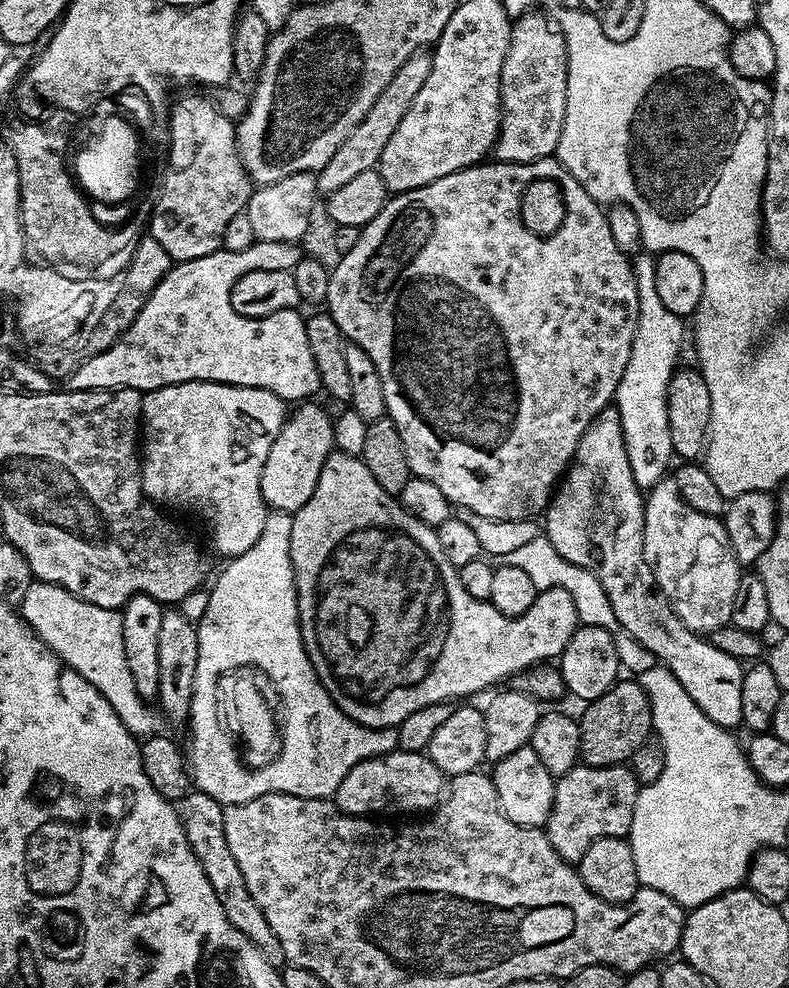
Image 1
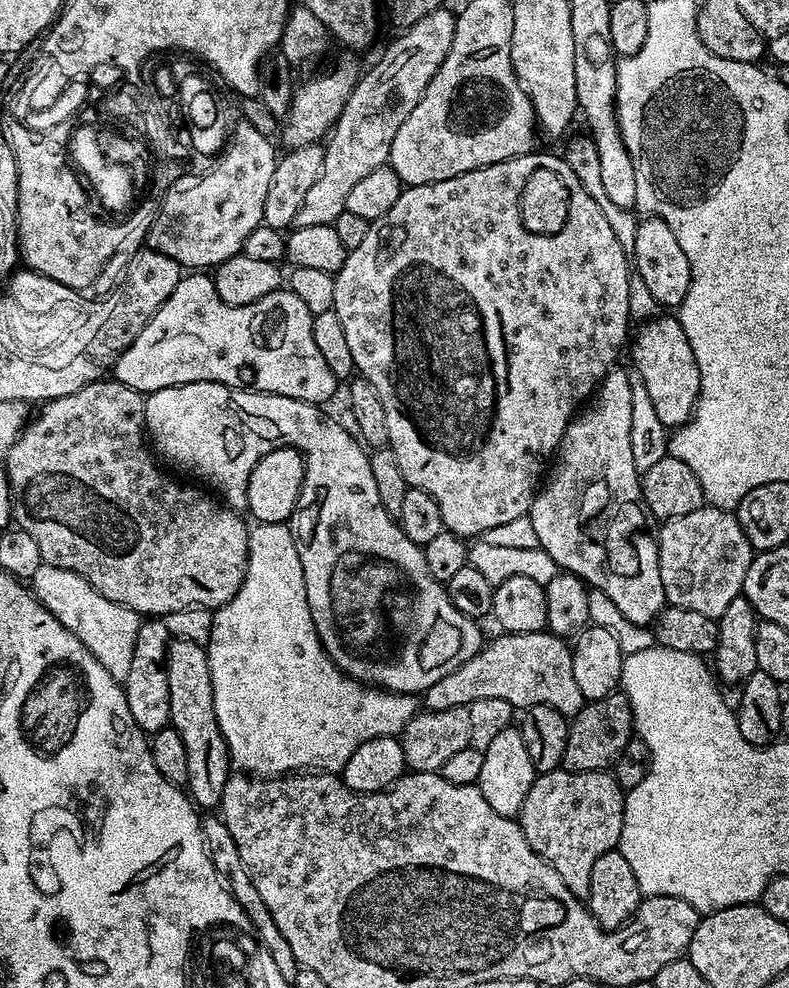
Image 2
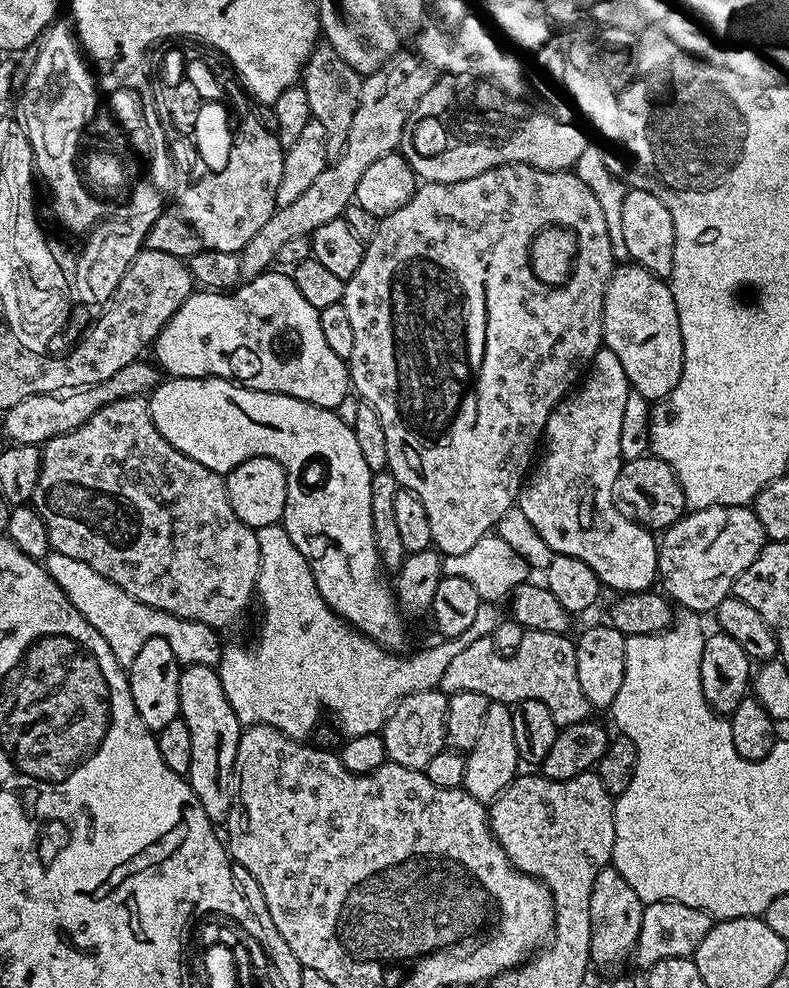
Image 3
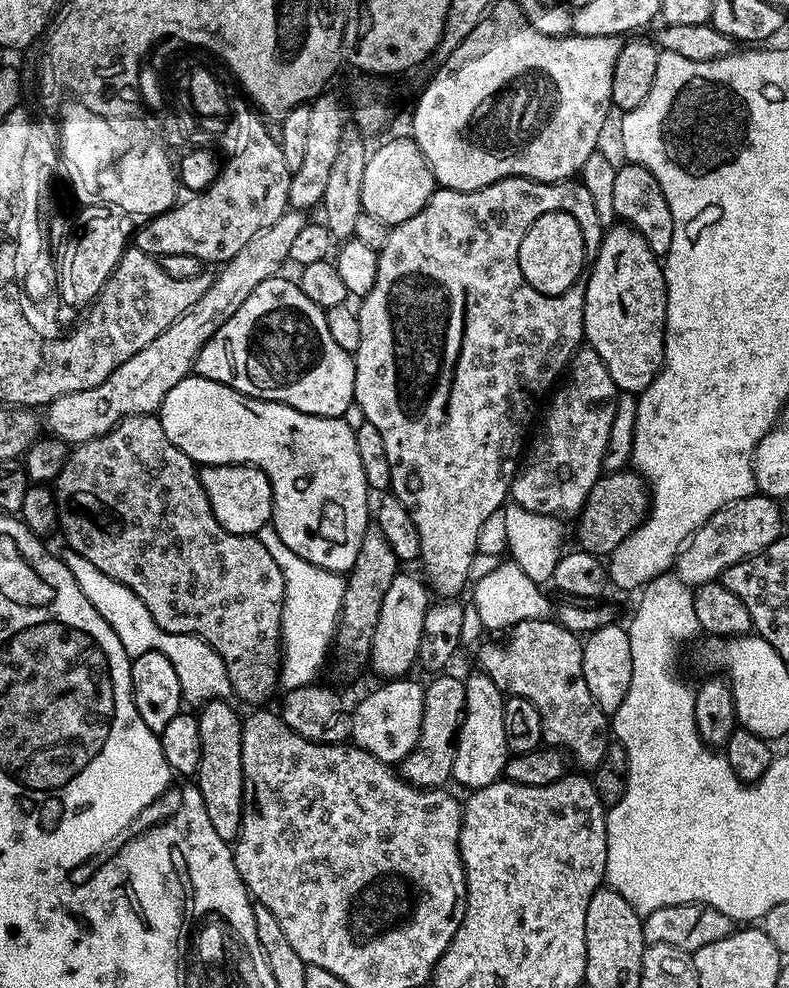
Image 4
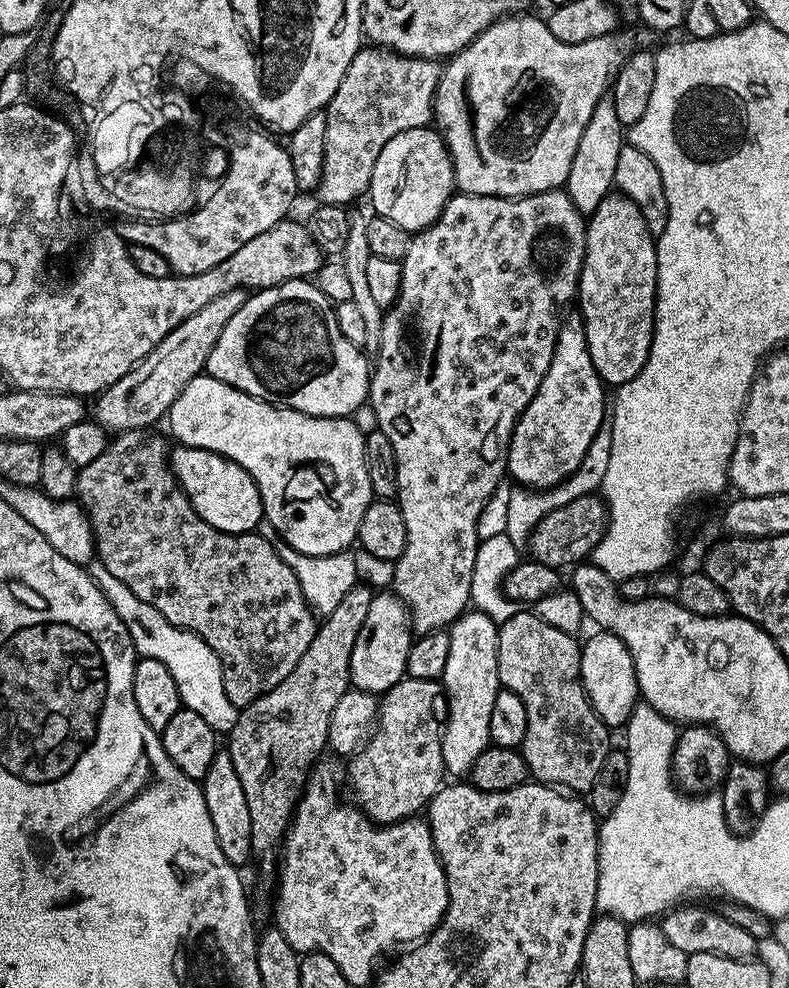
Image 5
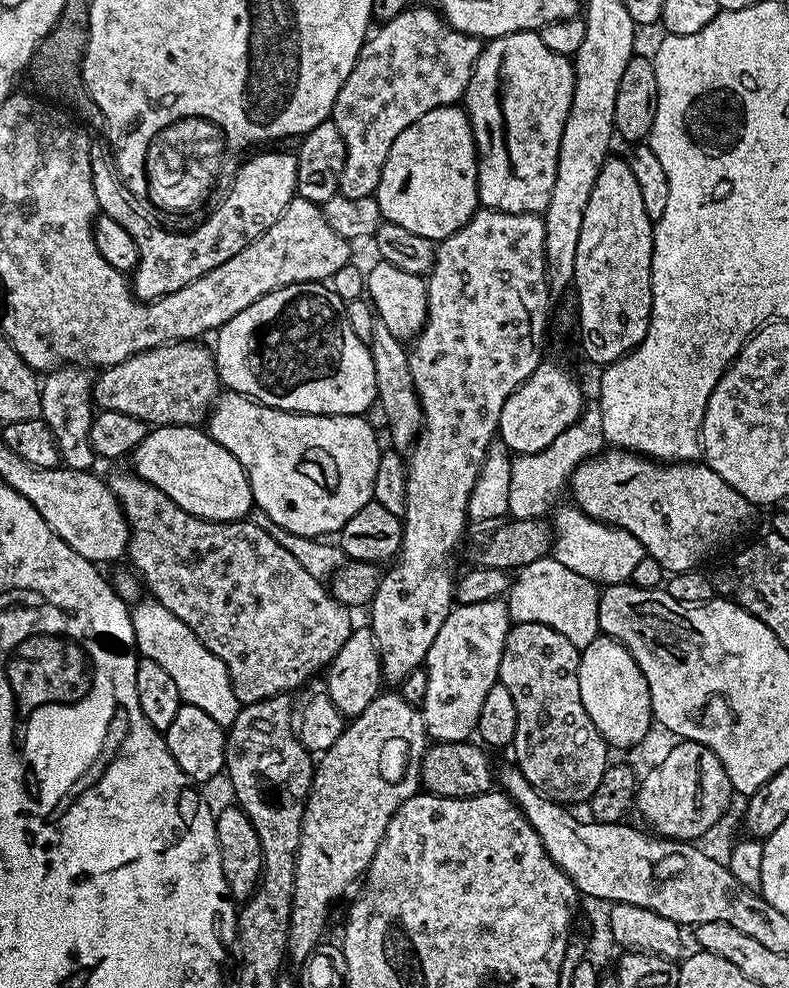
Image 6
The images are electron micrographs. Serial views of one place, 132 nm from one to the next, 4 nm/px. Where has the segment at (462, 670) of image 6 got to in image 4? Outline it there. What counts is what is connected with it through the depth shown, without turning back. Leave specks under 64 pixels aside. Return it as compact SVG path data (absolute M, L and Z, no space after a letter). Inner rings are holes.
M476 670L472 677L464 680L466 686L466 706L464 721L460 723L460 731L456 738L456 753L452 767L452 780L460 783L467 790L485 788L504 776L504 767L508 765L509 750L506 742L506 718L504 717L505 693L483 671Z

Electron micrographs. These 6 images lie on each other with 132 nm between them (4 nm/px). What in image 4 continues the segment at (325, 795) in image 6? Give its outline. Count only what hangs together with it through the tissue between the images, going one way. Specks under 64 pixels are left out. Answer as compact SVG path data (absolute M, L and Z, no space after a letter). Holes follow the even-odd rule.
M436 674L431 677L432 681L427 681L424 690L422 730L416 749L398 765L400 775L416 788L439 788L452 780L456 738L460 731L460 723L464 721L466 686L461 677L448 675Z

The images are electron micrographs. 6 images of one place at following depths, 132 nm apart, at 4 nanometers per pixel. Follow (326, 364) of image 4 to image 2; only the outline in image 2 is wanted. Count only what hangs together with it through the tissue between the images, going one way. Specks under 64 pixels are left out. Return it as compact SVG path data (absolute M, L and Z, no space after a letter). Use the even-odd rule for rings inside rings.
M196 270L181 275L178 286L174 286L174 294L170 294L170 298L162 302L158 314L142 326L142 334L138 334L138 338L134 338L132 345L118 358L114 378L145 394L175 388L177 384L213 380L215 384L224 384L233 390L269 392L320 406L323 400L335 394L338 381L314 342L312 318L312 312L306 310L298 294L287 290L266 294L266 298L258 298L258 302L250 302L250 306L223 304L211 275Z

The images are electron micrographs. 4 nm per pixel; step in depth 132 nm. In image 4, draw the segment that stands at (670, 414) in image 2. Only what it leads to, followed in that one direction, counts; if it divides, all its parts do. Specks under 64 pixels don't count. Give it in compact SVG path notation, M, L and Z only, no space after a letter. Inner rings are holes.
M616 222L605 231L598 254L591 261L584 295L584 339L602 358L610 378L624 394L639 394L654 382L664 365L664 331L666 330L666 282L661 261L646 246L646 238L629 224Z

